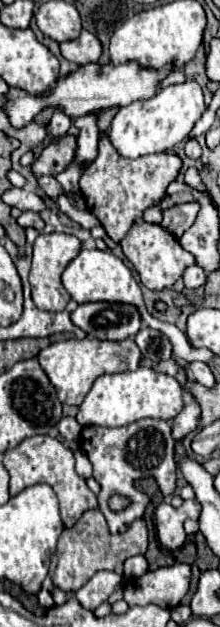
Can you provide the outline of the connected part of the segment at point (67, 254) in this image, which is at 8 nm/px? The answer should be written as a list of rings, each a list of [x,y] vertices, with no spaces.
[[[50,233],[50,235],[38,235],[34,241],[34,257],[32,257],[32,269],[30,269],[30,285],[32,285],[32,301],[38,309],[44,311],[62,311],[66,303],[70,301],[70,293],[64,289],[60,275],[64,267],[80,253],[82,243],[74,235],[66,233]]]

